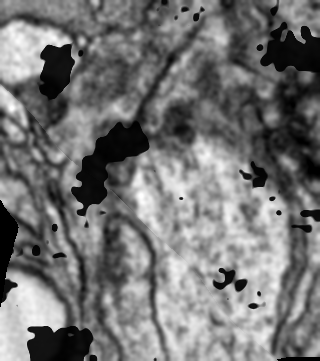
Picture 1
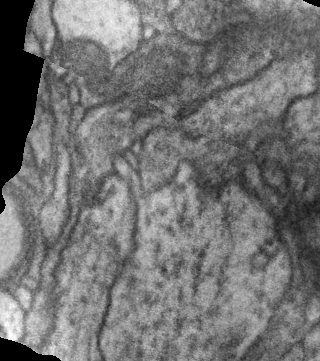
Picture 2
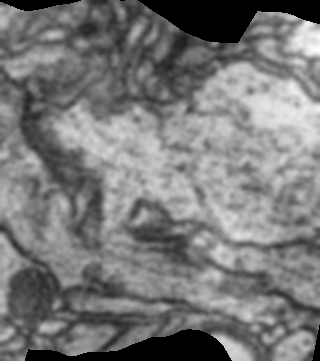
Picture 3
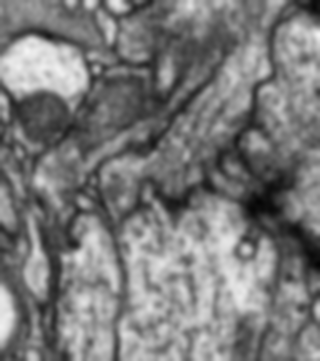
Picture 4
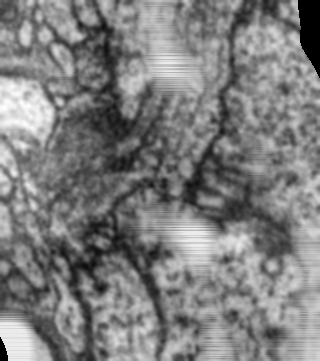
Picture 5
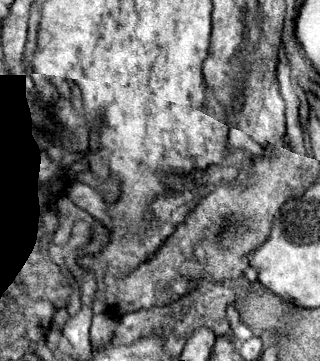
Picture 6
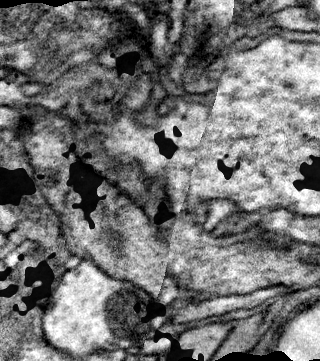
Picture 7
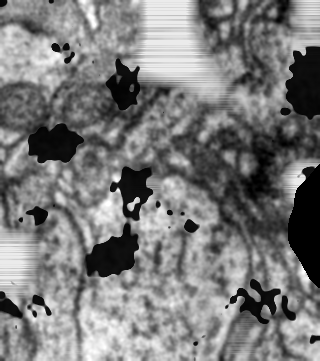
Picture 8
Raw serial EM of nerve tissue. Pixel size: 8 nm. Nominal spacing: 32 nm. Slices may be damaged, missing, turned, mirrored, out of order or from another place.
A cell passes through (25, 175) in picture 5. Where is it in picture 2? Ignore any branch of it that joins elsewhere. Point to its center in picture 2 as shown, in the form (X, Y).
(99, 26)

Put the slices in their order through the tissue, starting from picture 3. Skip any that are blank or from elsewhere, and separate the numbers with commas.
3, 7, 6, 1, 8, 2, 4, 5

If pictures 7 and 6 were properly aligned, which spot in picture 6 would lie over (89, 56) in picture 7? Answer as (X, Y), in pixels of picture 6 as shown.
(45, 243)

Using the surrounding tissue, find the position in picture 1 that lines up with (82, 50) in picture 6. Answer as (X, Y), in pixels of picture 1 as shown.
(247, 229)

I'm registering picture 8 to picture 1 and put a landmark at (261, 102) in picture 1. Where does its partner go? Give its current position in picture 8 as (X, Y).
(241, 147)

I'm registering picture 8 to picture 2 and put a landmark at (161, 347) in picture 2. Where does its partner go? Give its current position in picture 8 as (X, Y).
(141, 357)

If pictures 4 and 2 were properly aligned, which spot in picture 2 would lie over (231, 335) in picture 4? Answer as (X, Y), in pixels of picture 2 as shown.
(219, 336)

